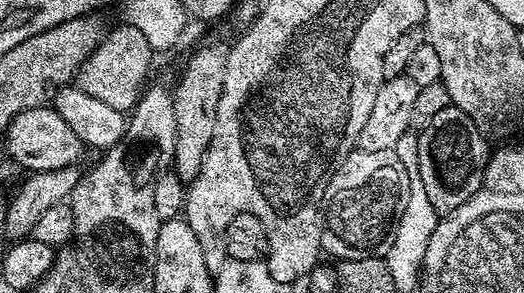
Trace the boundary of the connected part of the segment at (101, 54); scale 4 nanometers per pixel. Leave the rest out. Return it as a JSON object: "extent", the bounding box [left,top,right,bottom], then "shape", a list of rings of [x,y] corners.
{"extent":[75,25,155,113],"shape":[[[122,25],[108,32],[105,40],[83,61],[83,65],[75,76],[75,86],[87,97],[95,97],[95,101],[103,101],[103,105],[111,105],[111,109],[122,113],[132,112],[138,99],[143,94],[143,88],[149,75],[149,66],[153,63],[155,52],[147,45],[147,37],[139,33],[139,29]]]}

